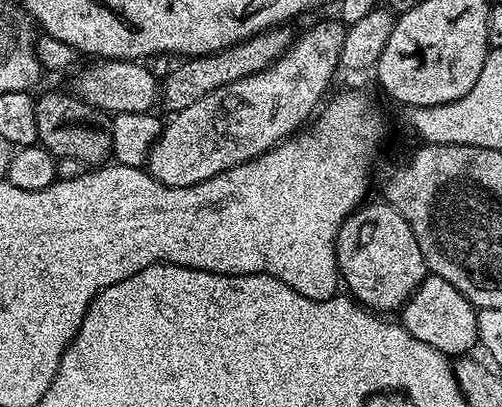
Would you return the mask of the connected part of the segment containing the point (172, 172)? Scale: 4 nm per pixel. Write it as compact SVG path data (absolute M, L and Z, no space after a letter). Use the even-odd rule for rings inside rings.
M337 19L313 25L302 37L300 34L291 48L271 67L255 75L235 79L235 83L227 83L227 87L219 87L219 91L203 95L199 103L191 103L191 107L172 114L168 118L170 121L162 128L157 144L149 150L148 173L167 187L191 187L231 167L255 159L294 136L304 126L301 124L314 116L315 110L322 104L321 96L328 91L333 76L339 73L345 30L346 26Z

